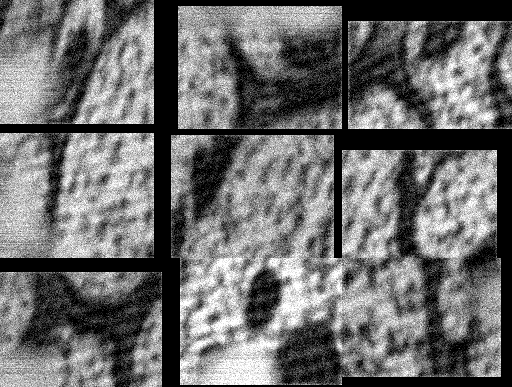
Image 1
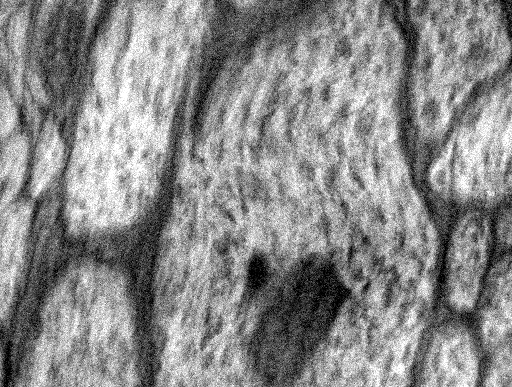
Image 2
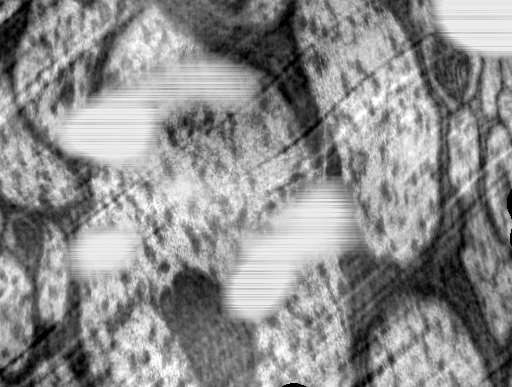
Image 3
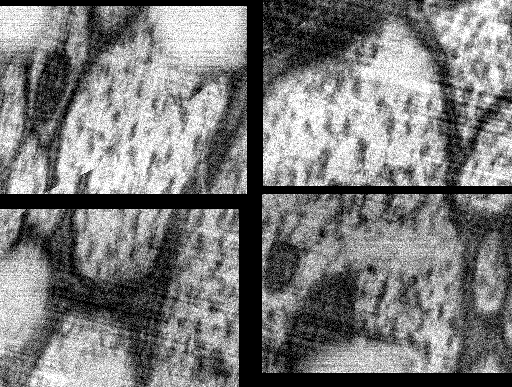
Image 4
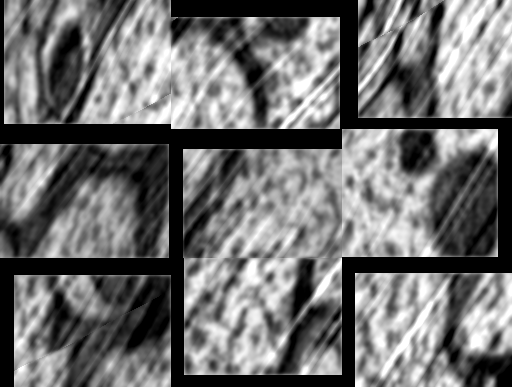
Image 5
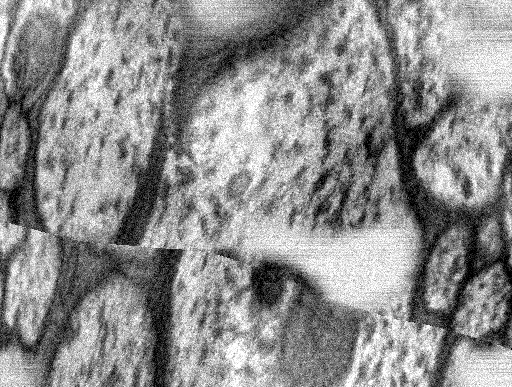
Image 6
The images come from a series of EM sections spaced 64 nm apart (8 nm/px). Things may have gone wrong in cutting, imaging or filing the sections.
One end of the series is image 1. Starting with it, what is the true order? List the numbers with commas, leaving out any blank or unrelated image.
1, 4, 5, 3, 6, 2

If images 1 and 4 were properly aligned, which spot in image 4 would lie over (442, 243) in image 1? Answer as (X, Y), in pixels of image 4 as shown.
(486, 206)

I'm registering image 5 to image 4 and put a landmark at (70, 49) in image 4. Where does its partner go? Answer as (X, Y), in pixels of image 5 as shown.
(86, 32)

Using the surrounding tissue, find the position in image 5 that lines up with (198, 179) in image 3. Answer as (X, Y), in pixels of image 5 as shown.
(333, 187)

